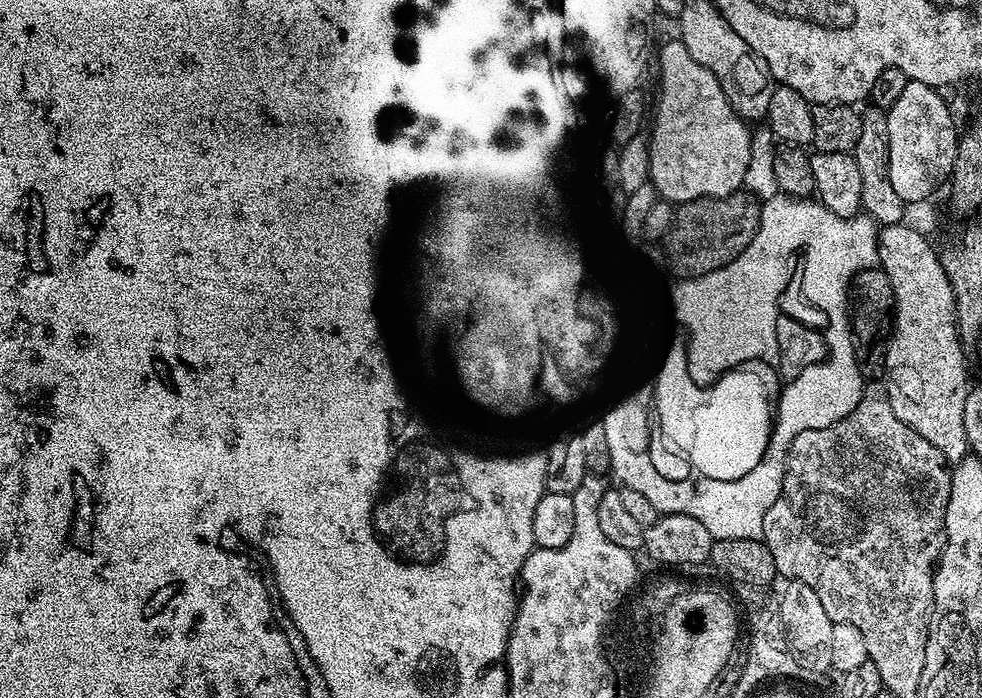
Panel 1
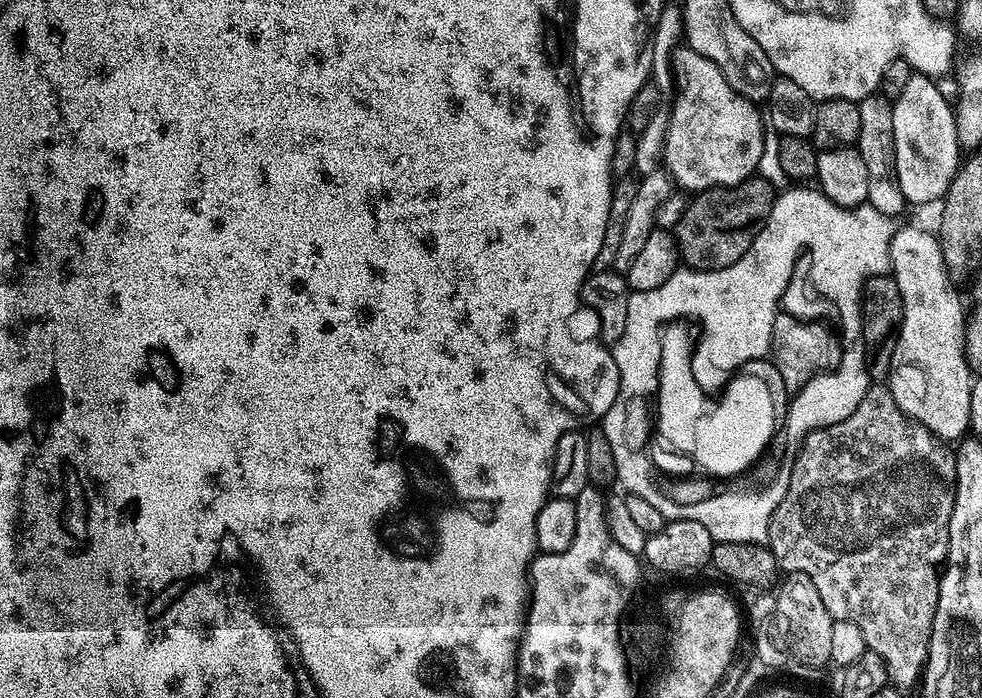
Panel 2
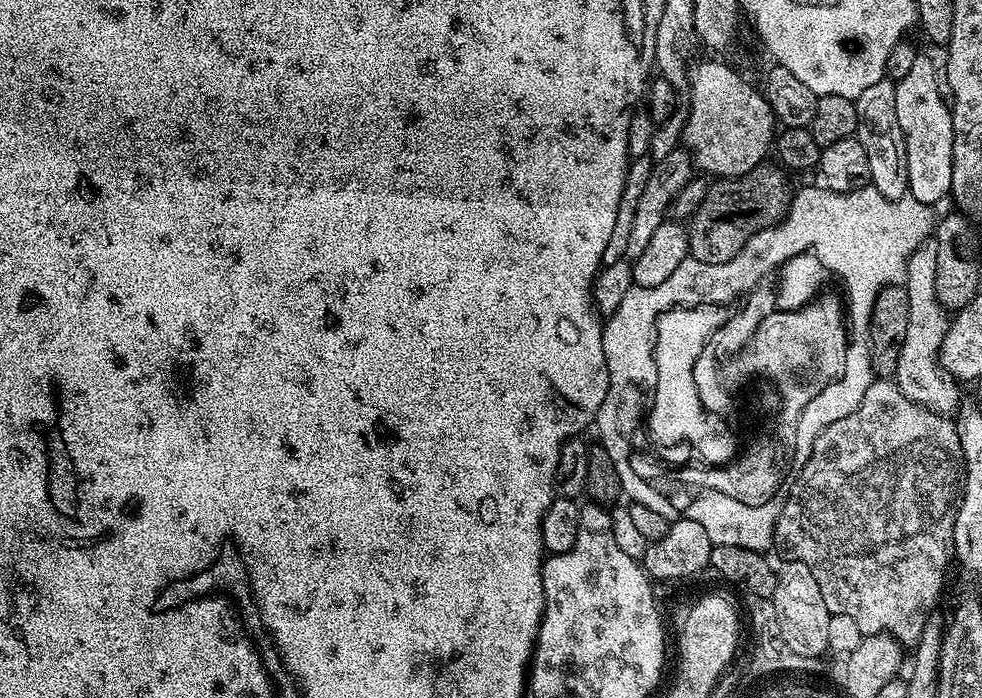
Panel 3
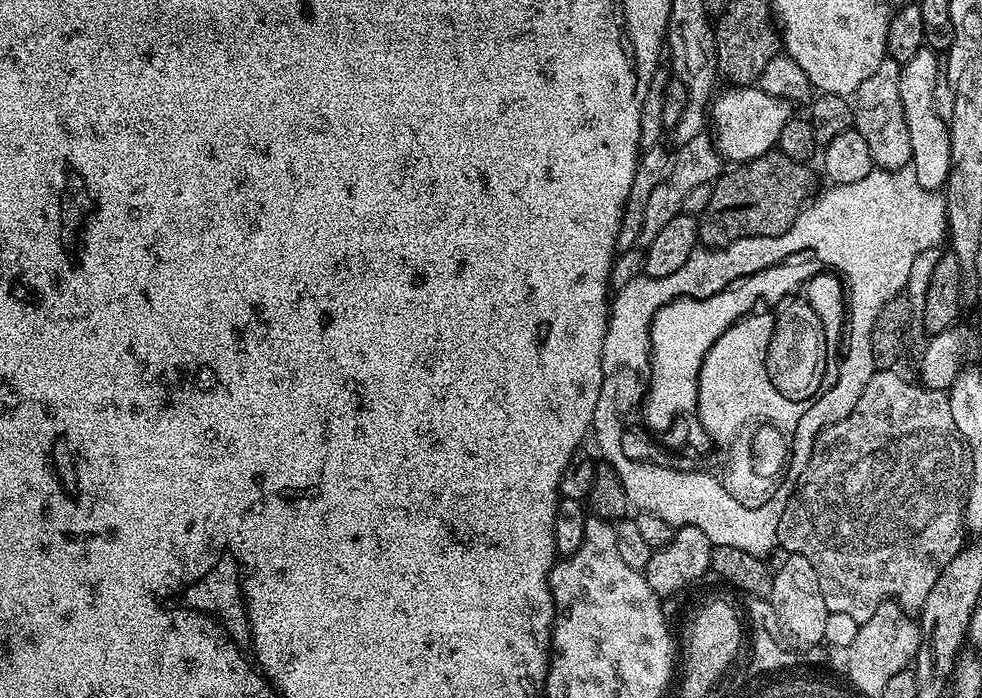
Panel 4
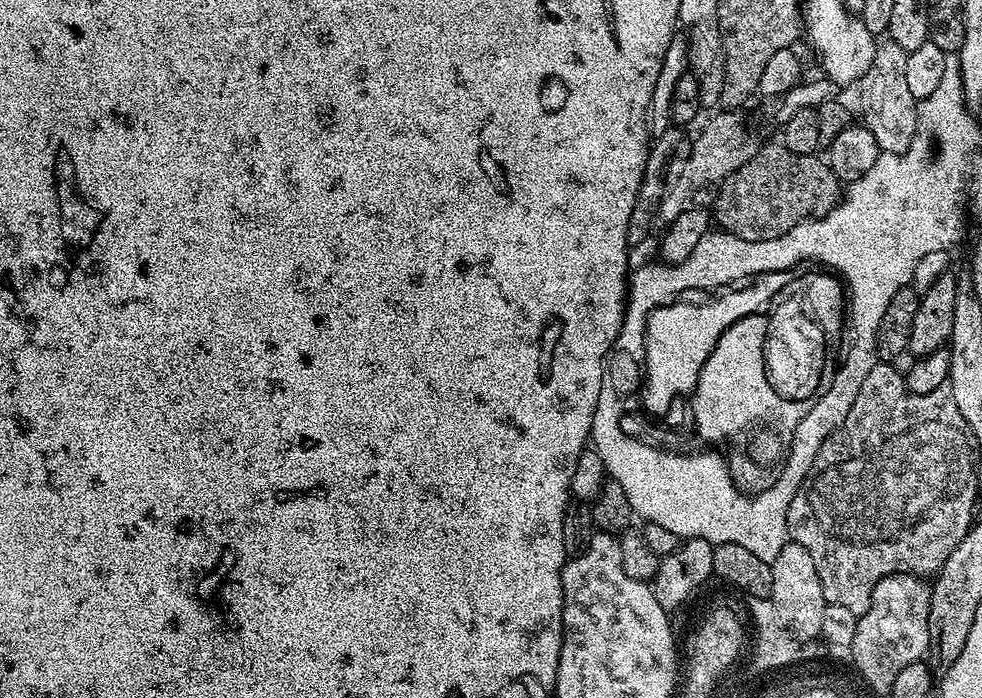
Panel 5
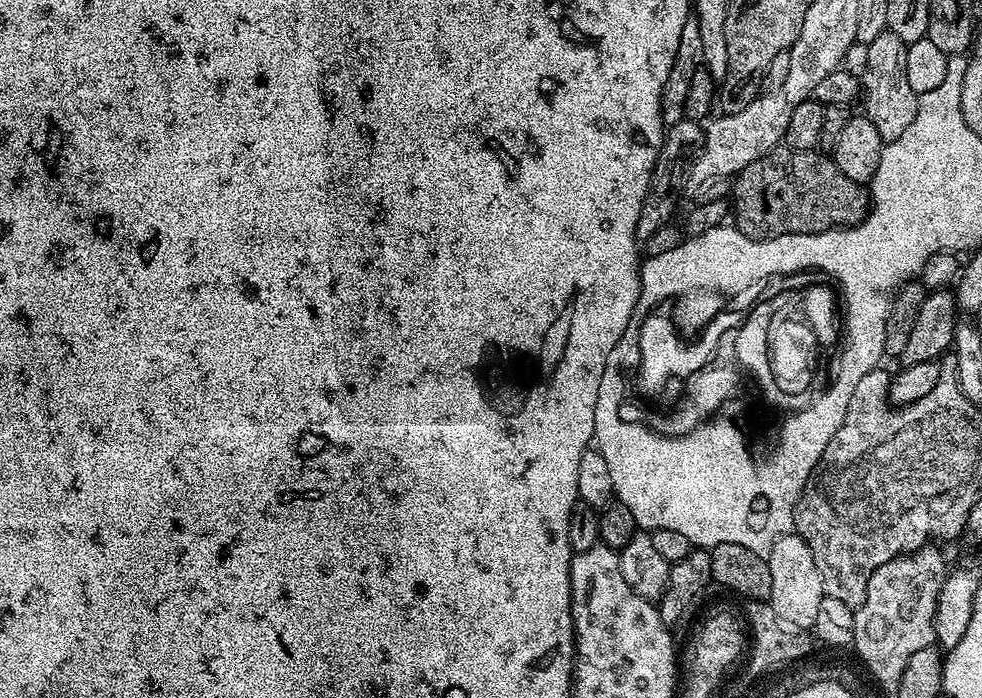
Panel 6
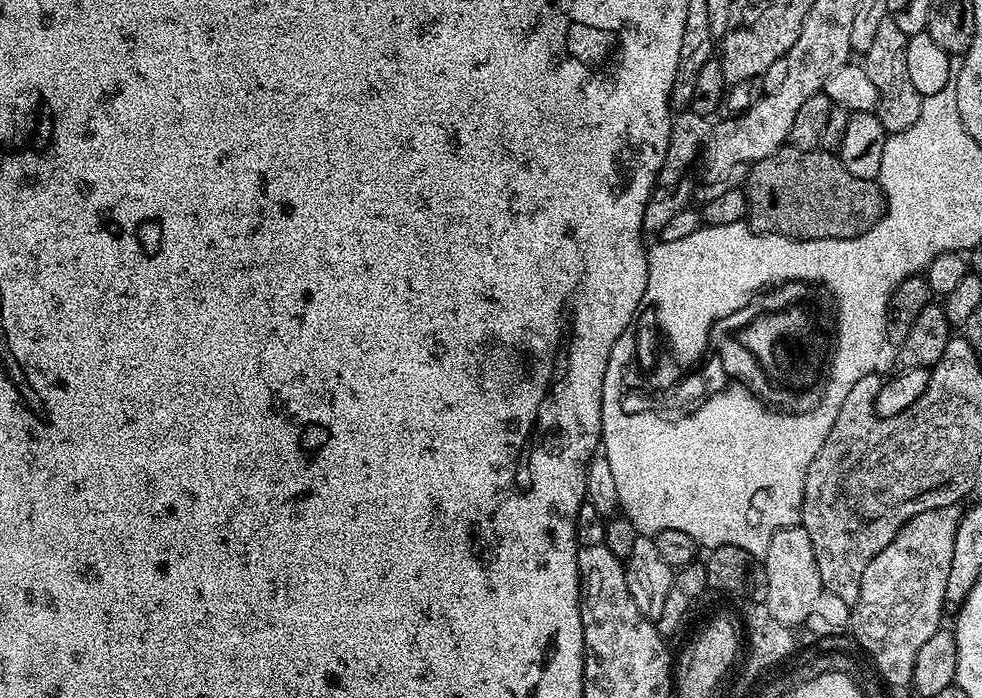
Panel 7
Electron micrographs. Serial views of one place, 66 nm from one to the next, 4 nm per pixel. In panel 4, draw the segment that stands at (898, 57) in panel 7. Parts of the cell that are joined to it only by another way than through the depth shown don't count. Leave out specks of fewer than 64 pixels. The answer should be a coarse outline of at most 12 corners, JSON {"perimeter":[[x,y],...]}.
{"perimeter":[[885,58],[854,94],[854,130],[873,165],[912,163],[899,89]]}

